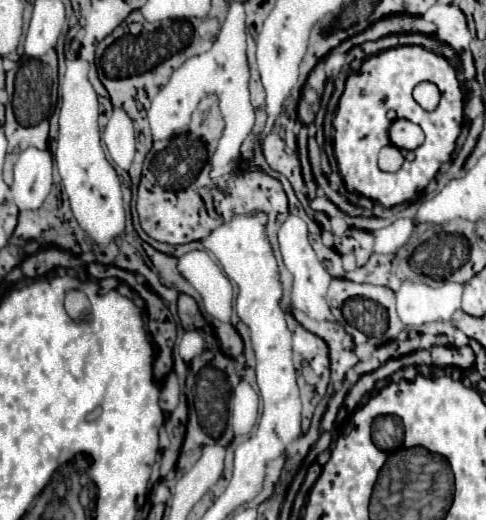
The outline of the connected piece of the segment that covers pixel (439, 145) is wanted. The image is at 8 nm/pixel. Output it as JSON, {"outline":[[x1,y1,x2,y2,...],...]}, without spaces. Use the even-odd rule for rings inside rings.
{"outline":[[398,46,398,48,378,52,372,58,366,58,362,62,360,70,354,72,352,76,348,76,346,90,340,98,336,118,332,122,334,124,334,154,336,154,336,160,338,160,340,174,346,182,346,188,352,190,352,192,358,192,358,194,362,194,370,200,376,200,376,202,384,204,386,208,392,208,396,204,404,204,414,196,416,190,424,190,424,186,428,186,428,182,436,176,440,166,452,158,456,148,456,138,462,132,462,120,464,120,462,98,464,96,462,96,462,88,460,88,460,82,456,78,454,66,444,56,440,56,432,50,426,50,422,46],[426,80,434,82,440,90,440,104,436,106,434,112,426,112,412,98,414,86,420,84,420,82,426,82],[390,109,395,110,398,118,407,119,418,124,424,130,424,136,426,136,424,144,420,148,416,148,416,158,412,162,406,160,406,164,402,164,402,168,398,172,382,172,376,164,378,152,386,144,386,138,388,138,390,120,386,118,386,112]]}

